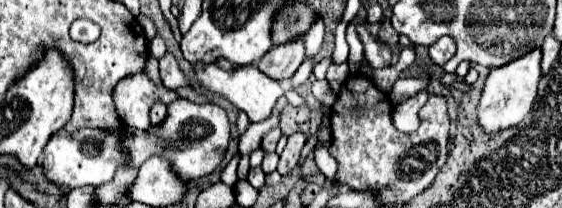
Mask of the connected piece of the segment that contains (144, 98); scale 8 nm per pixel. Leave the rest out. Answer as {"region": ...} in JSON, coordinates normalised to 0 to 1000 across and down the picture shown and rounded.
{"region":[[[231,361],[210,399],[203,428],[203,495],[210,514],[210,553],[217,582],[238,620],[263,630],[267,620],[267,524],[274,495],[302,505],[320,476],[320,457],[292,409],[274,409],[263,361]]]}

